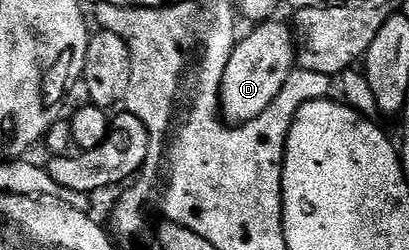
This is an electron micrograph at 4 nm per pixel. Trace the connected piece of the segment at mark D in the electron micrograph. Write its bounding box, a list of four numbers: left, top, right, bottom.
[219,20,297,124]

